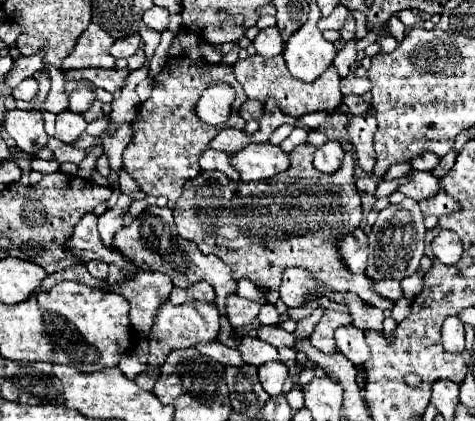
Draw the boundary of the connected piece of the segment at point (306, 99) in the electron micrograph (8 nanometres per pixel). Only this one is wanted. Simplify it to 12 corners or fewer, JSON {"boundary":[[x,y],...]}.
{"boundary":[[283,56],[237,60],[247,98],[291,116],[337,110],[341,78],[329,66],[317,82],[293,78]]}

